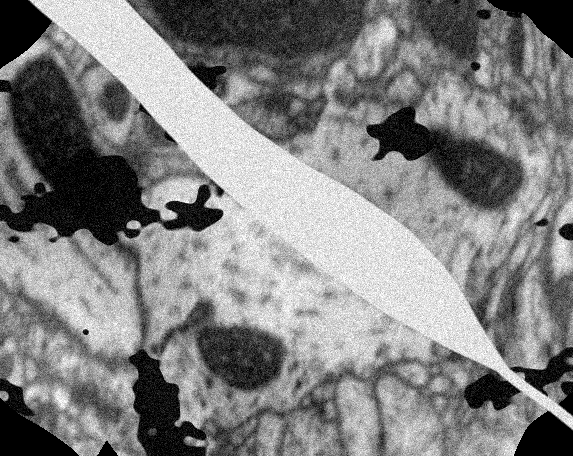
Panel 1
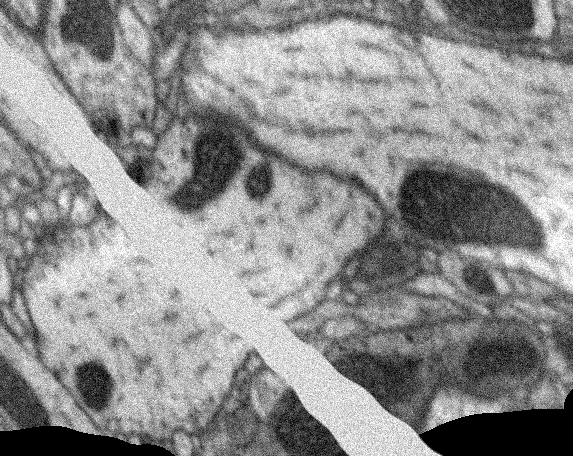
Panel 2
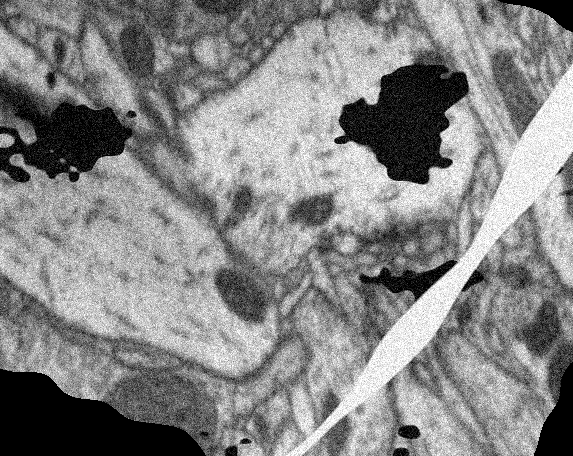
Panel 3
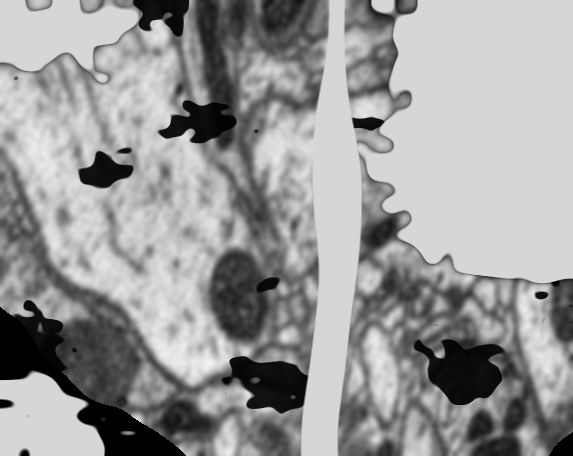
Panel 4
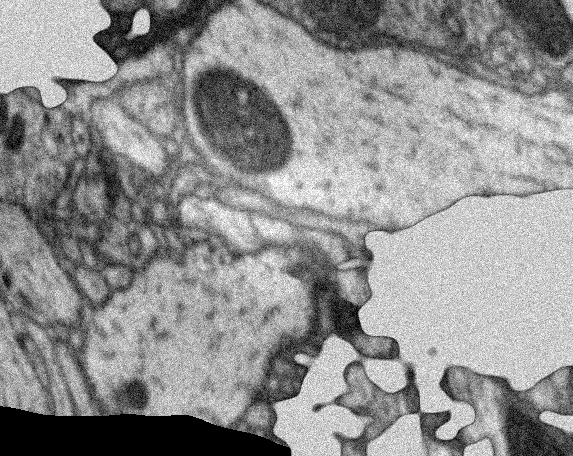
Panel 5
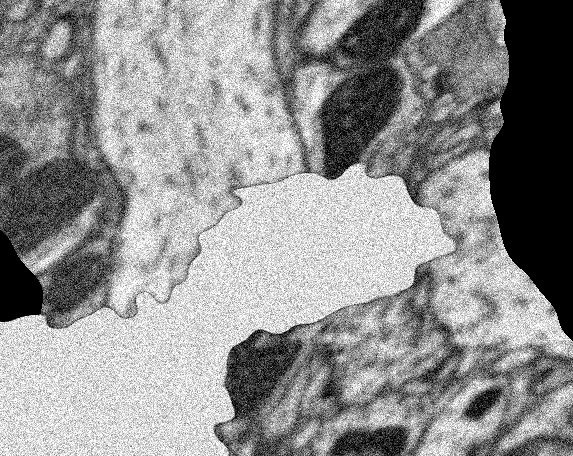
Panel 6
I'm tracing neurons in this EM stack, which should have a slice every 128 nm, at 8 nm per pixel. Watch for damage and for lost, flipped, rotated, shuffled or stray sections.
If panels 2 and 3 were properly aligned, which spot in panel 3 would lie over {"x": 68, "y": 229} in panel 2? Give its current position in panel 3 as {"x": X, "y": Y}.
{"x": 384, "y": 246}

